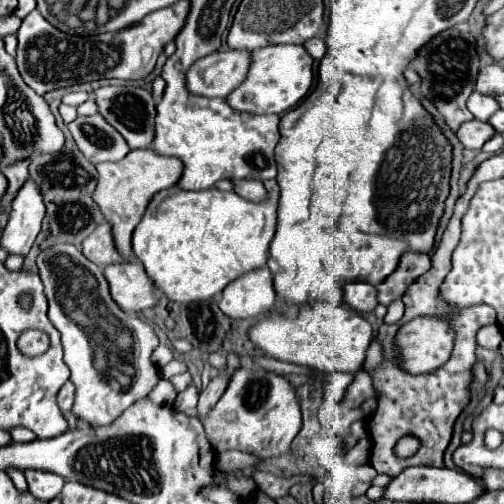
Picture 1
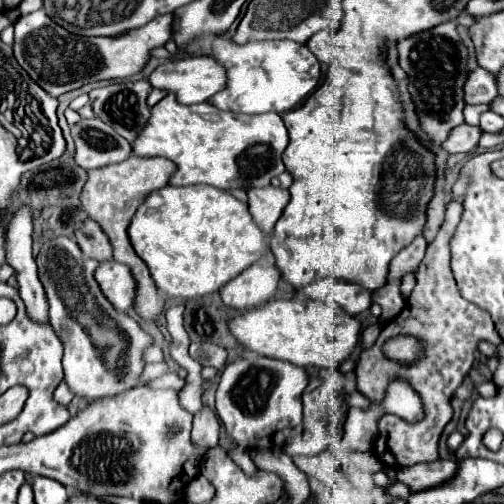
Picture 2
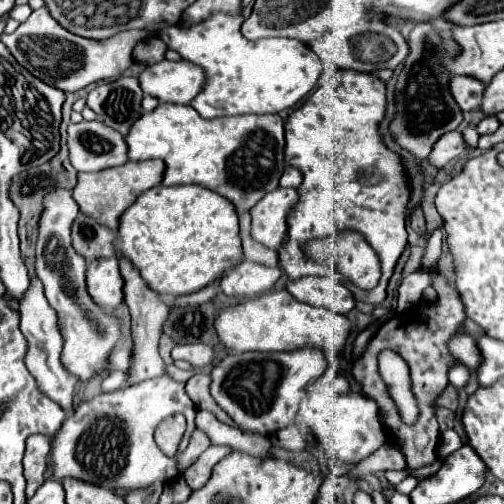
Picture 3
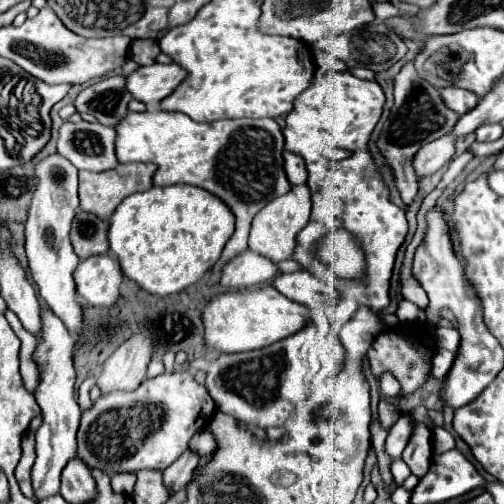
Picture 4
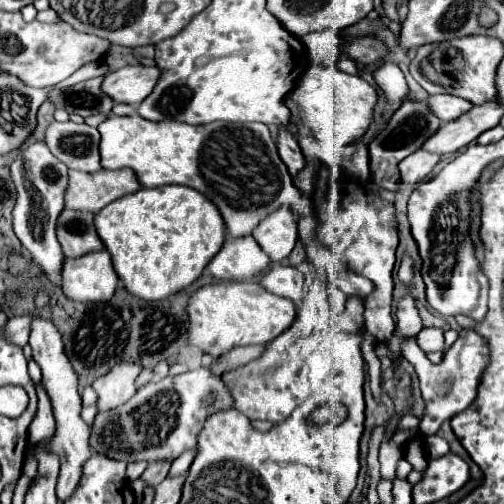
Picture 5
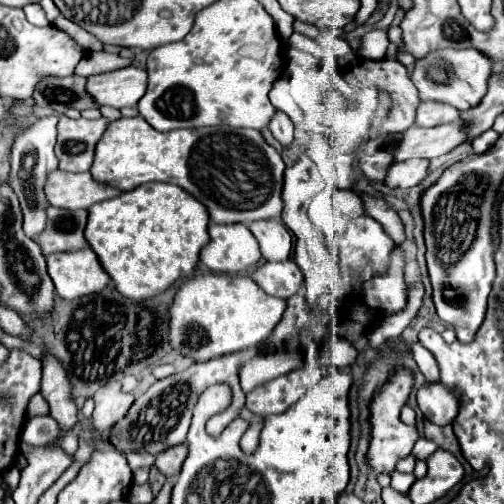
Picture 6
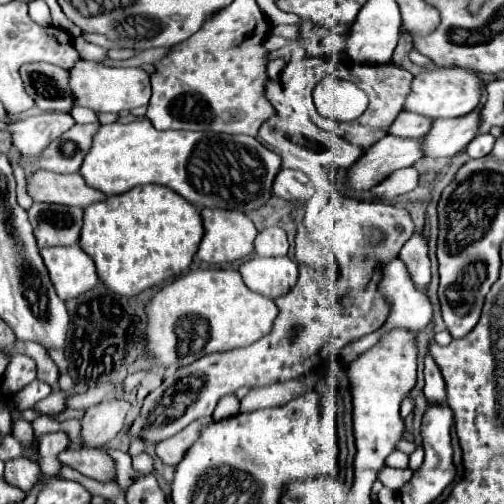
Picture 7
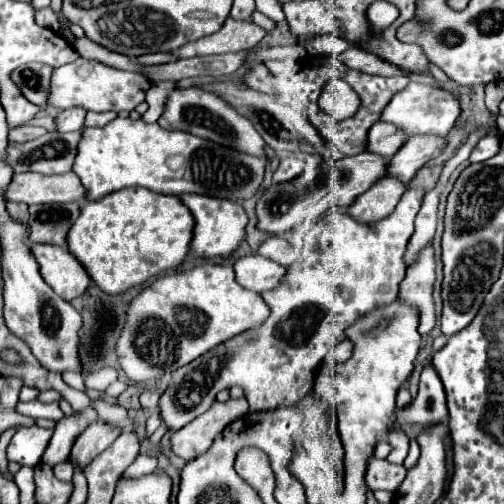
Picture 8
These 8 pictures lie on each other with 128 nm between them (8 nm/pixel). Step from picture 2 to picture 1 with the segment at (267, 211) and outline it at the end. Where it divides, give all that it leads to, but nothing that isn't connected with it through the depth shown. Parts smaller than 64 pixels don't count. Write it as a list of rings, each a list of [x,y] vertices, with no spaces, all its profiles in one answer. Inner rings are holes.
[[[230,180],[230,182],[234,186],[236,194],[240,194],[242,198],[248,198],[252,202],[264,200],[264,196],[266,196],[262,182],[256,182],[256,180]]]

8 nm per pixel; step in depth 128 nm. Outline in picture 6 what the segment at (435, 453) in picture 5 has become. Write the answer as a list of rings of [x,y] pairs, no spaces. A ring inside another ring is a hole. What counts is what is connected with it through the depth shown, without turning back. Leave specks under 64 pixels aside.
[[[420,438],[418,442],[416,442],[416,446],[414,446],[414,450],[412,450],[412,454],[414,454],[414,458],[420,458],[420,460],[428,460],[434,452],[438,450],[438,444],[434,444],[434,442],[430,442],[428,438]]]

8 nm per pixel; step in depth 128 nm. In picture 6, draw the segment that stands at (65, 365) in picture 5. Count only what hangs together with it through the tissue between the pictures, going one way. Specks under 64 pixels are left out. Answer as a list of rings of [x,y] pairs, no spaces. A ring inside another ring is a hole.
[[[46,358],[42,364],[42,396],[50,404],[50,416],[62,432],[78,426],[78,406],[72,398],[72,382],[58,358]]]

